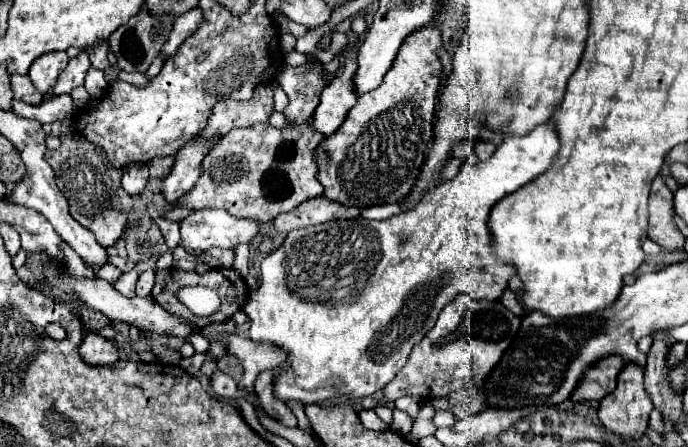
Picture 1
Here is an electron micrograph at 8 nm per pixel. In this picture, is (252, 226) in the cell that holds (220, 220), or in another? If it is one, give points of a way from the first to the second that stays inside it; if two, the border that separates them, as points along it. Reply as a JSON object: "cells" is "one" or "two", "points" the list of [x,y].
{"cells":"one","points":[[232,230]]}

